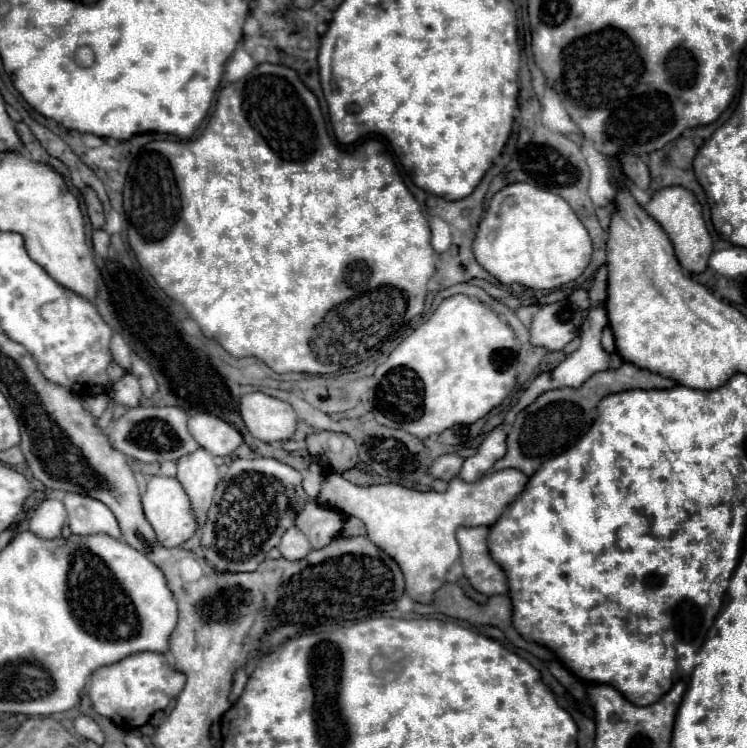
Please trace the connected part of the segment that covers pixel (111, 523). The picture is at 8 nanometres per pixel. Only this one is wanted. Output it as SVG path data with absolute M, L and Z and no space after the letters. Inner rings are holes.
M66 493L64 505L68 509L68 519L70 519L68 525L74 535L104 533L110 537L120 537L120 527L116 517L100 501L80 493Z

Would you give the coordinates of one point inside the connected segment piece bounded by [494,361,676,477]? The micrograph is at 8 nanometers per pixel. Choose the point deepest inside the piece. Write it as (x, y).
(557, 419)

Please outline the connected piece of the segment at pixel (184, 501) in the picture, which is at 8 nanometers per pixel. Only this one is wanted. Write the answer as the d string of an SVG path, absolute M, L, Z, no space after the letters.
M154 475L148 481L148 489L142 495L142 505L144 505L144 513L146 519L150 521L150 525L156 531L158 541L164 547L178 547L184 541L188 541L194 531L196 531L196 517L190 505L190 499L186 497L186 491L182 489L180 481L176 477L164 477L164 475Z

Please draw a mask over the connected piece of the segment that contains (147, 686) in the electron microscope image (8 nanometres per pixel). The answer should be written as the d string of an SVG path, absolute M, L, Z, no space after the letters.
M134 653L118 663L96 669L90 675L88 697L100 715L112 719L122 729L136 729L146 725L154 711L166 709L168 703L178 697L184 683L186 677L168 665L166 655Z

